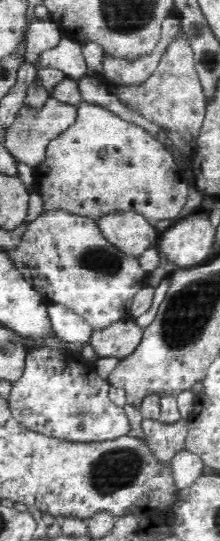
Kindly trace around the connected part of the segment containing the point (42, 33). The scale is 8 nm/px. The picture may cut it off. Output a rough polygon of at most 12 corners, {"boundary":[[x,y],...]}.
{"boundary":[[38,19],[27,33],[25,59],[35,65],[40,51],[62,39],[53,21]]}

